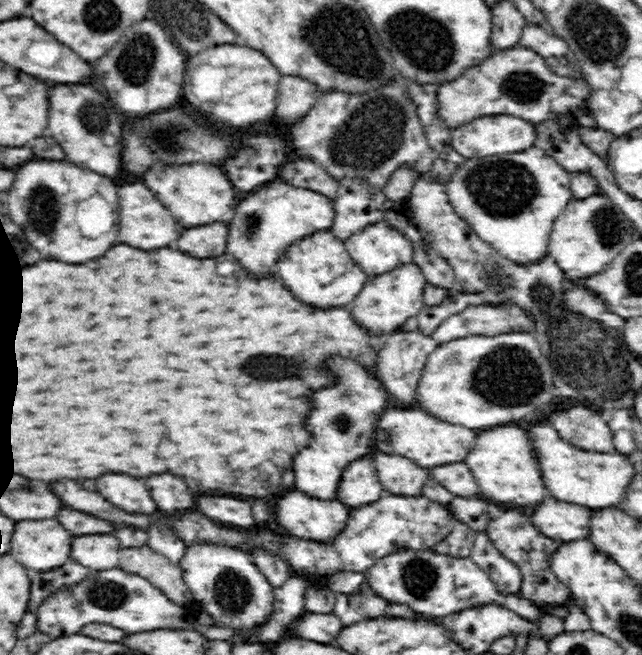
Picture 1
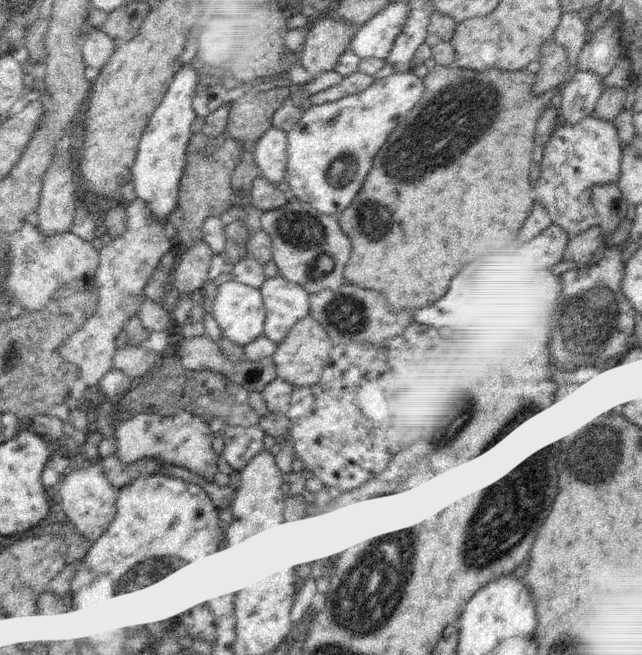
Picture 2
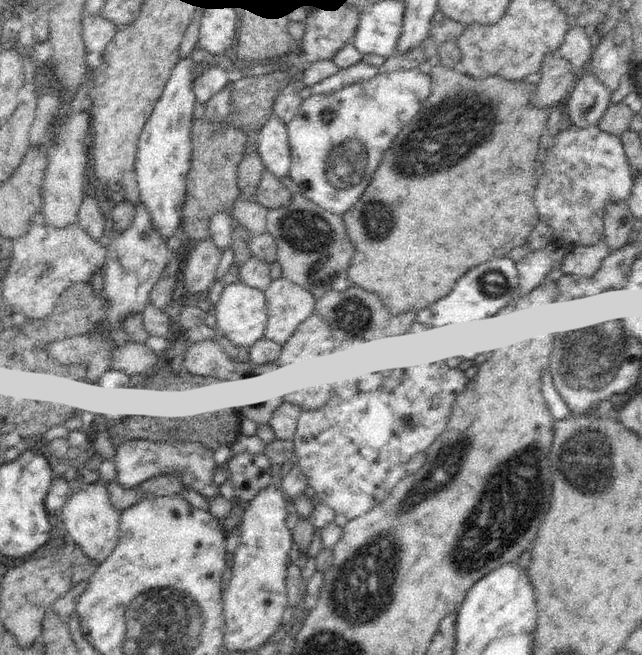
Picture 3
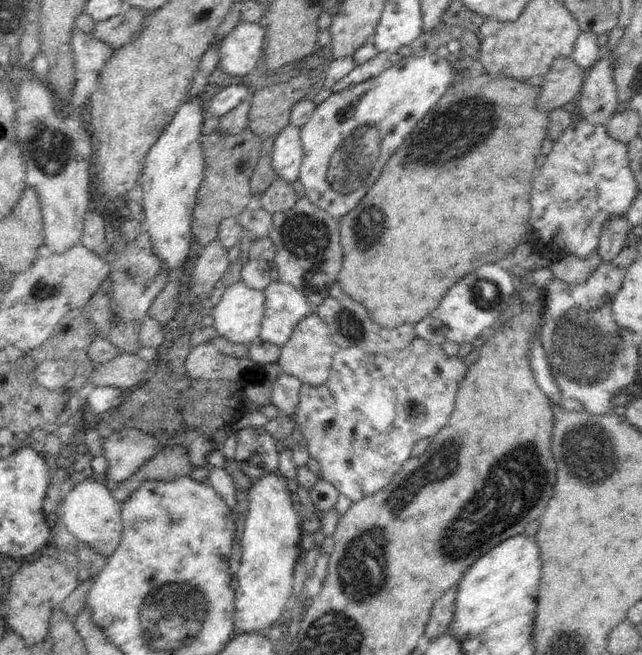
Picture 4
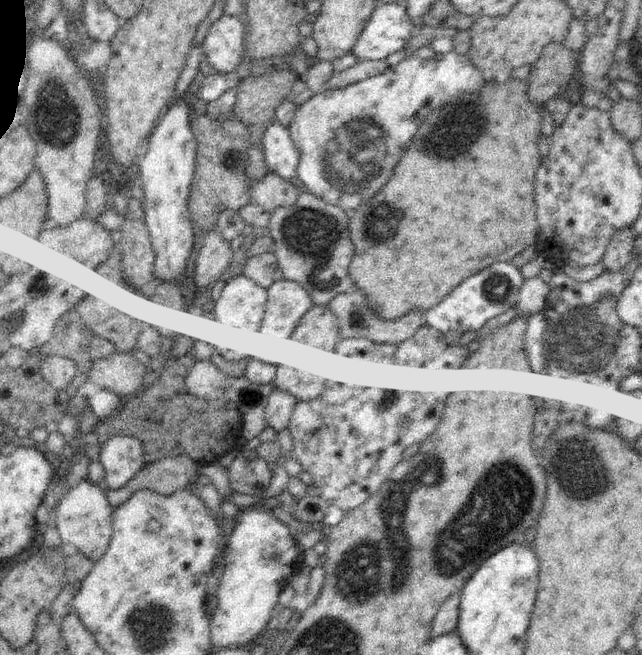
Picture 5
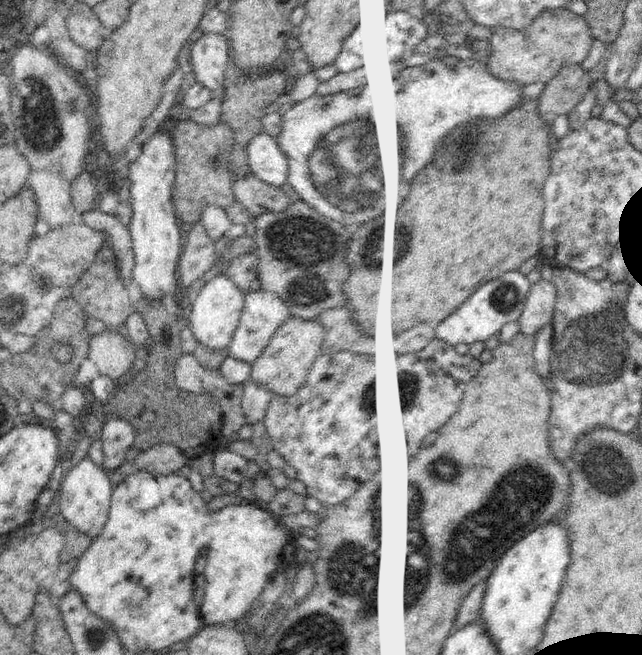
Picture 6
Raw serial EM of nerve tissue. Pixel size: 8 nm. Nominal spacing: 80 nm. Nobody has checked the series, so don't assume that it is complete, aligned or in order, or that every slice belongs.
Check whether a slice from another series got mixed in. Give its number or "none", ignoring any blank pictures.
1

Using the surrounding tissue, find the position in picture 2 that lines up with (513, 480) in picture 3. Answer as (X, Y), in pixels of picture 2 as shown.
(516, 478)

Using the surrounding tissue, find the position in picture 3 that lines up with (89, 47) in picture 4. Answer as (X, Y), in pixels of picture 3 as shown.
(96, 20)

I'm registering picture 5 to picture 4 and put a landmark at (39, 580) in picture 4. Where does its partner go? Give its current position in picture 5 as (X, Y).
(27, 585)

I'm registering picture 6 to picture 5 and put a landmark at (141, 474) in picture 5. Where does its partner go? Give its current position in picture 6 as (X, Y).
(136, 460)

